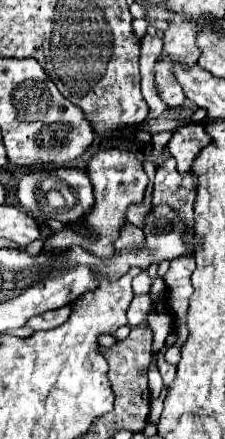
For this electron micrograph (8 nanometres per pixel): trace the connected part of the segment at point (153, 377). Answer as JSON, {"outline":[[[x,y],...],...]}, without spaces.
{"outline":[[[152,362],[149,365],[147,376],[151,398],[157,399],[163,389],[163,380],[158,368]]]}

